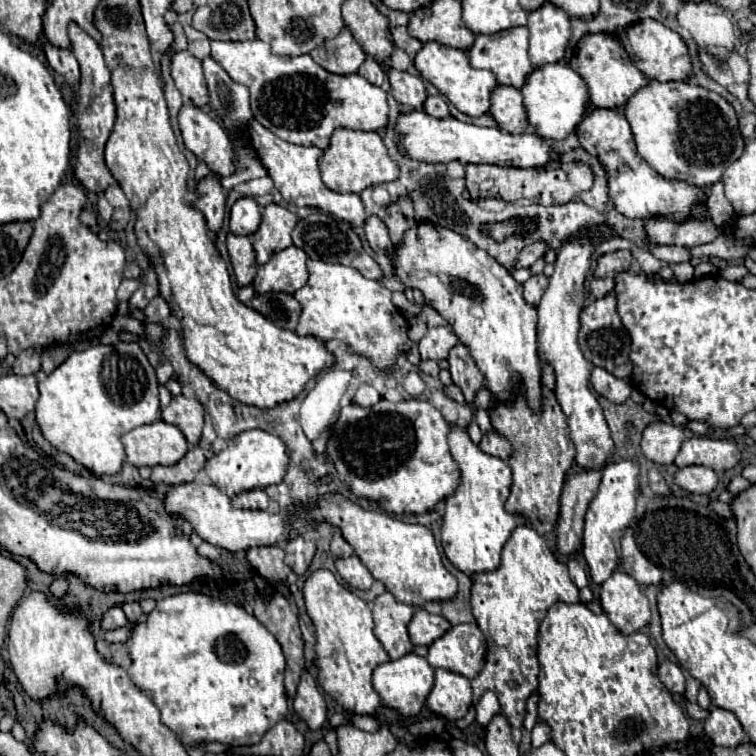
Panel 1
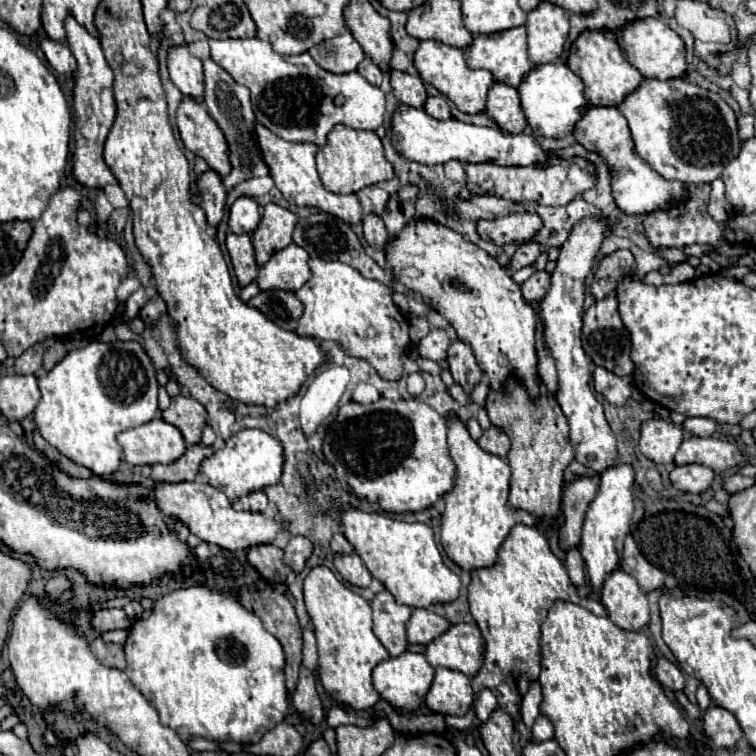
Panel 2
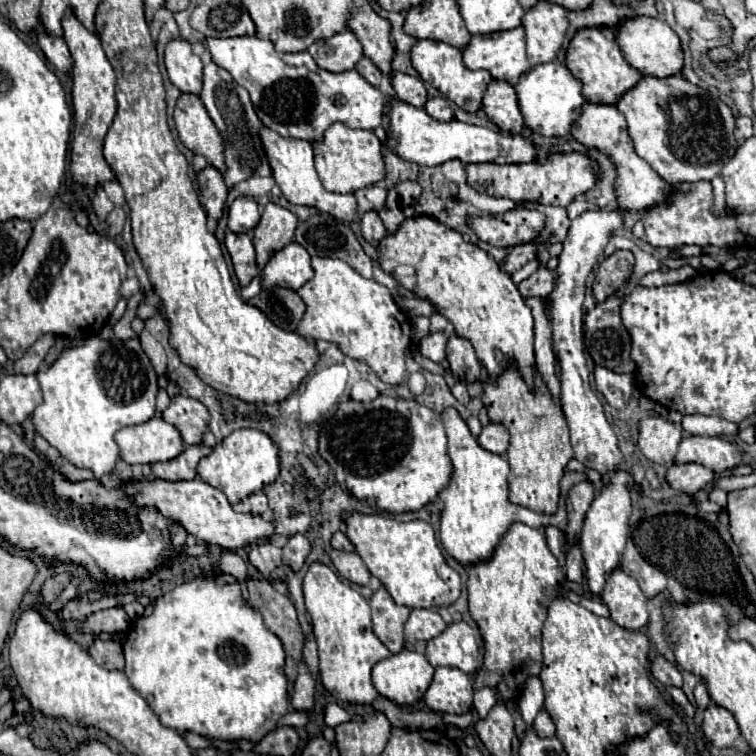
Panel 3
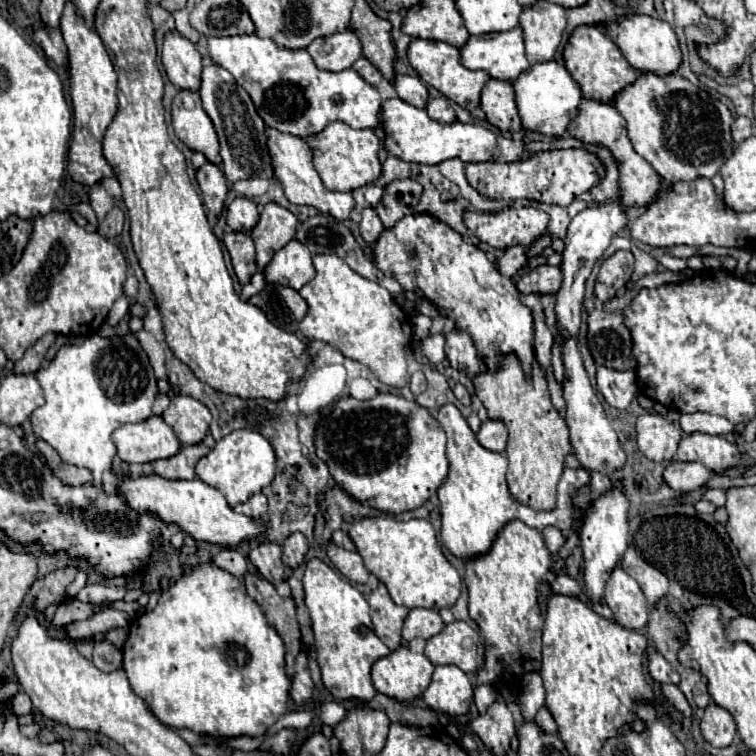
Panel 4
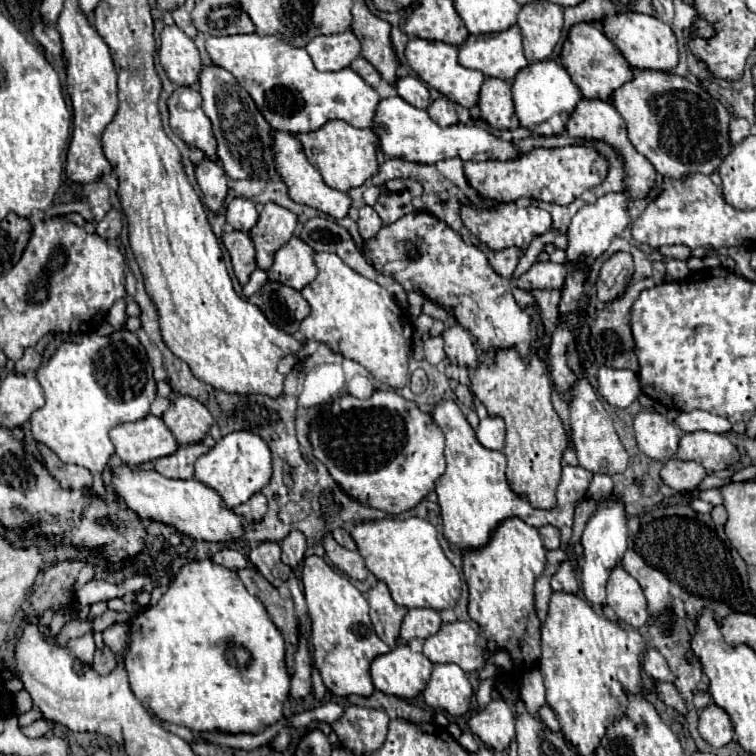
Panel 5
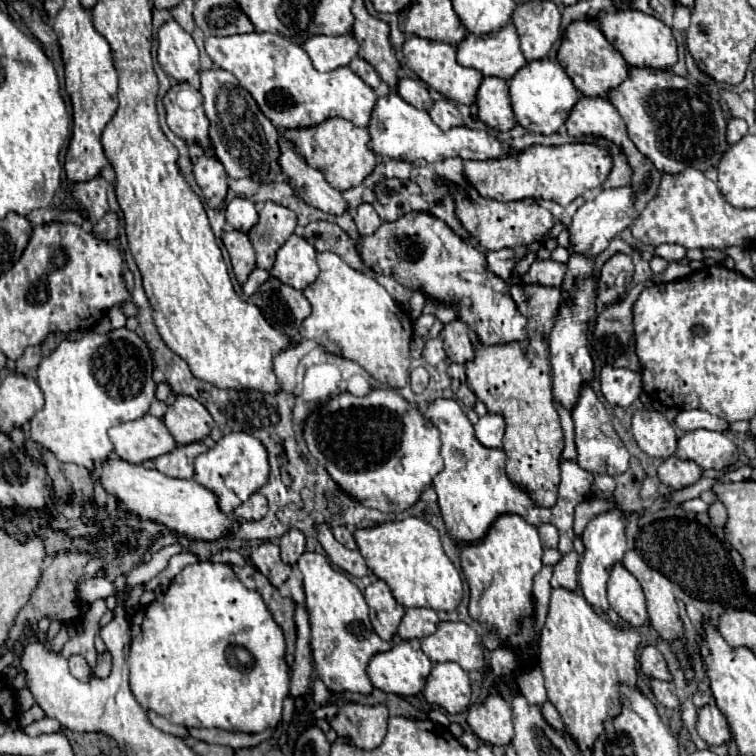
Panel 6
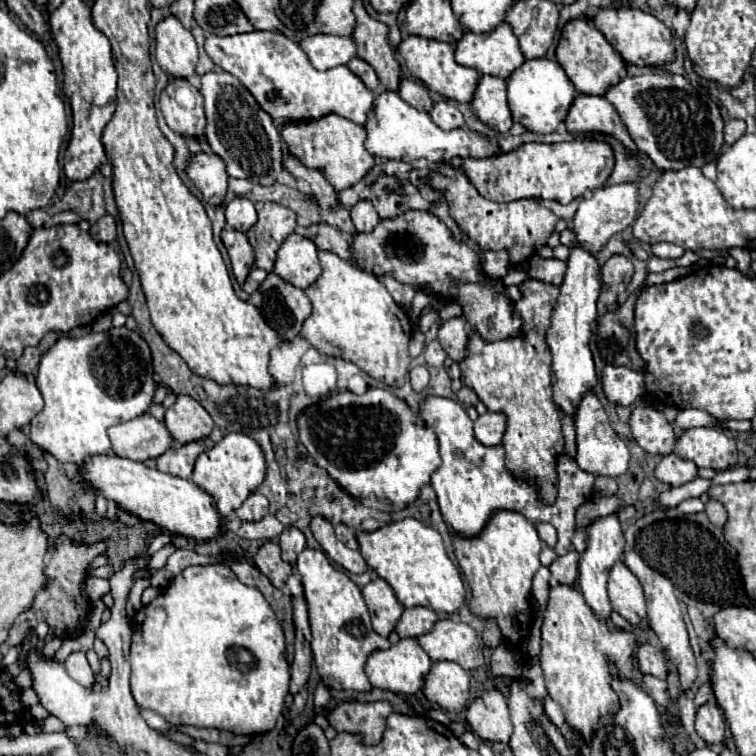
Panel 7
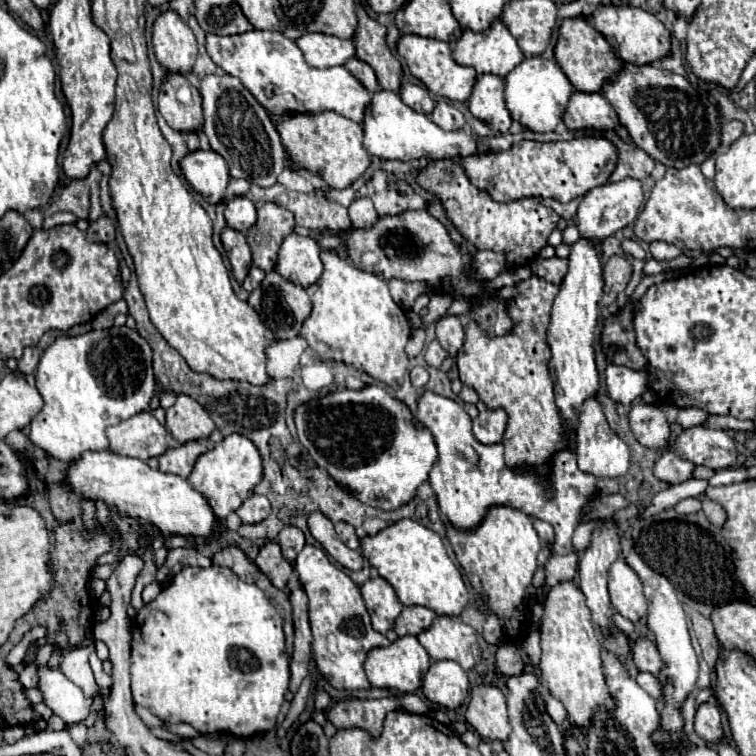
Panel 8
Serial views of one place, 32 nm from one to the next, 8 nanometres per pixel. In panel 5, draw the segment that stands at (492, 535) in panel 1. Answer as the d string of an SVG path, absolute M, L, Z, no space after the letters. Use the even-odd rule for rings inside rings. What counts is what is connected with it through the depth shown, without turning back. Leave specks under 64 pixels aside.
M452 400L438 402L432 408L430 416L438 424L438 428L444 432L444 440L446 440L446 444L444 444L446 472L436 482L436 494L438 494L438 504L442 510L442 520L444 520L444 536L458 552L484 546L490 540L494 528L504 518L512 518L512 516L522 518L528 526L534 526L534 528L540 528L544 524L556 526L562 536L560 548L564 552L572 550L570 538L572 538L574 506L578 504L578 498L582 498L582 494L588 494L588 486L592 480L592 474L588 470L584 470L580 466L564 464L558 506L554 506L554 510L532 508L526 498L518 496L510 488L506 474L504 474L506 472L506 456L498 450L484 448L476 440L474 428L468 424L466 416L462 414L462 410L458 408L456 402L452 402Z

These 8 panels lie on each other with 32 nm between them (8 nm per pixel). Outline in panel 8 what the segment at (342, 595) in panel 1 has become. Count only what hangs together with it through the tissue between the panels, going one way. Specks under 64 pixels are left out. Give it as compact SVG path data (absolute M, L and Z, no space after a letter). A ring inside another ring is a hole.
M306 544L296 558L296 570L300 582L310 600L310 628L312 628L312 652L316 656L318 672L334 686L344 690L368 690L370 682L364 674L366 654L376 646L388 646L388 638L378 634L372 624L358 586L346 572L336 568L326 552L318 546Z

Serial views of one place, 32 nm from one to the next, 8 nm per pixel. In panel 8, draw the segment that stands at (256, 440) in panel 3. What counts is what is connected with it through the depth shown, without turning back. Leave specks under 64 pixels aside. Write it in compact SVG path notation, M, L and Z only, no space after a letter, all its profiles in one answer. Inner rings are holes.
M230 434L220 444L216 444L214 450L204 452L198 458L192 474L188 476L188 482L194 486L194 490L206 496L216 518L226 520L226 516L238 510L238 506L252 494L260 478L262 478L262 458L256 446L242 434Z

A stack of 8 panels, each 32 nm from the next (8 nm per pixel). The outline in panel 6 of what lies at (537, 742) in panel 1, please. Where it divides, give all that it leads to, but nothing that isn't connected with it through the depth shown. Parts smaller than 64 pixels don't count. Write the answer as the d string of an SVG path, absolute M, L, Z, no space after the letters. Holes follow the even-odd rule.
M544 702L542 704L542 714L544 714L544 718L560 732L562 728L564 728L564 722L562 722L562 718L560 718L560 714L558 714L558 710L556 710L556 706L552 704L552 702Z

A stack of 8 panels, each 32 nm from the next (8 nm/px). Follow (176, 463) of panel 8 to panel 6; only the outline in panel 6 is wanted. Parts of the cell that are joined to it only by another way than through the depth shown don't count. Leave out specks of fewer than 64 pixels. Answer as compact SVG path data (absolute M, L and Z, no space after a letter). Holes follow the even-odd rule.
M192 442L192 444L184 444L174 448L170 454L158 456L154 460L156 470L166 474L166 476L174 476L174 478L192 478L194 476L194 460L198 454L206 452L208 448L204 446L204 442Z

